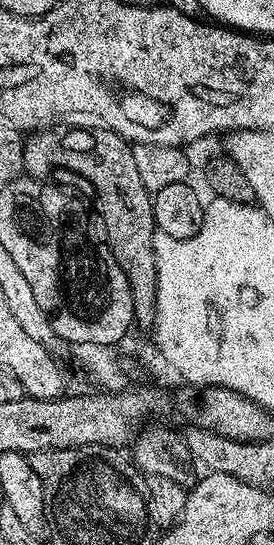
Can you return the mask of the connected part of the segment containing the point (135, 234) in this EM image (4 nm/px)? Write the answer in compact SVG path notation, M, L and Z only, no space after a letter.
M44 128L32 133L23 143L23 170L31 176L47 176L50 170L60 166L63 170L72 170L80 174L95 189L95 202L99 205L99 218L105 241L110 246L113 256L121 264L135 299L135 322L150 327L155 321L155 297L157 296L157 268L155 267L155 208L152 191L145 188L141 172L137 172L137 160L132 143L120 134L106 128L96 129L96 134L86 134L83 130L71 130L68 134L58 134L55 128Z

